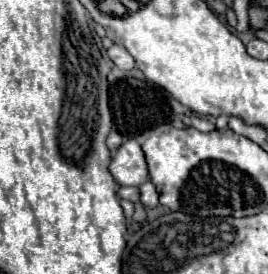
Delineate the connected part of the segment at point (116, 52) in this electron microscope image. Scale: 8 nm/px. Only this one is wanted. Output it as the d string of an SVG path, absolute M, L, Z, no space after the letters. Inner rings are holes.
M112 46L112 48L108 48L108 56L110 56L110 60L120 68L120 70L132 70L134 68L134 58L128 54L128 50L126 48L122 48L122 46Z

